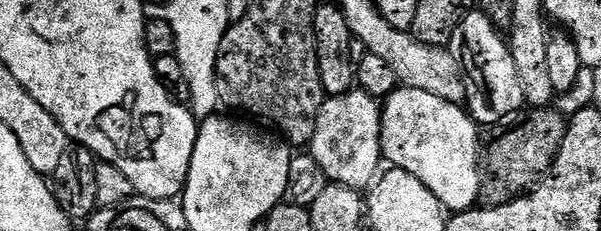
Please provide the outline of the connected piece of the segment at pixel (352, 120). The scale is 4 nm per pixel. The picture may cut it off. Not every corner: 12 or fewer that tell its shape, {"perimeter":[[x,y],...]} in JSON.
{"perimeter":[[326,97],[311,155],[358,192],[383,166],[378,99]]}

